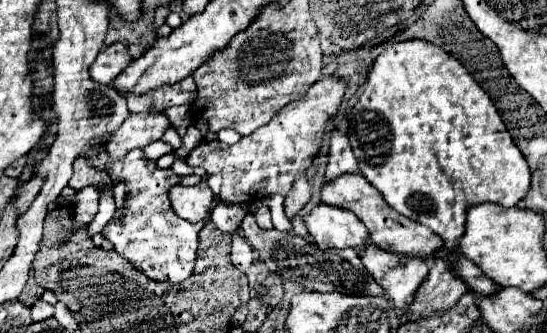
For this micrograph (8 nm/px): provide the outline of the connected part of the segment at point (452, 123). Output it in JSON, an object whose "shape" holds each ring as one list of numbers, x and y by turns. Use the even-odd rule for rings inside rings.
{"shape":[[414,39,414,41,390,41,388,49,374,61,370,73,368,73,368,81,364,85,364,93,360,97,360,101,356,103,356,107,352,109,350,115,350,127,348,127,348,139,352,145,352,151,360,163,360,173,368,179,370,185,374,185,386,199,386,203,398,211,400,215,414,219,422,225,426,225,428,229,432,229,436,235,440,235,446,243,448,249,454,249,460,235,464,235,464,223,466,223,466,211,468,207,480,205,480,203,496,203,500,207,514,207,518,201,522,201,528,195,530,189,530,167,526,157,522,155,522,151,514,145,510,133,506,131,506,125,502,123,500,113,496,111,494,103,490,101,490,97,486,95,486,91,472,79,472,75,462,67,462,63,458,59,454,59,452,55,448,55,444,49,426,43,422,39]]}

